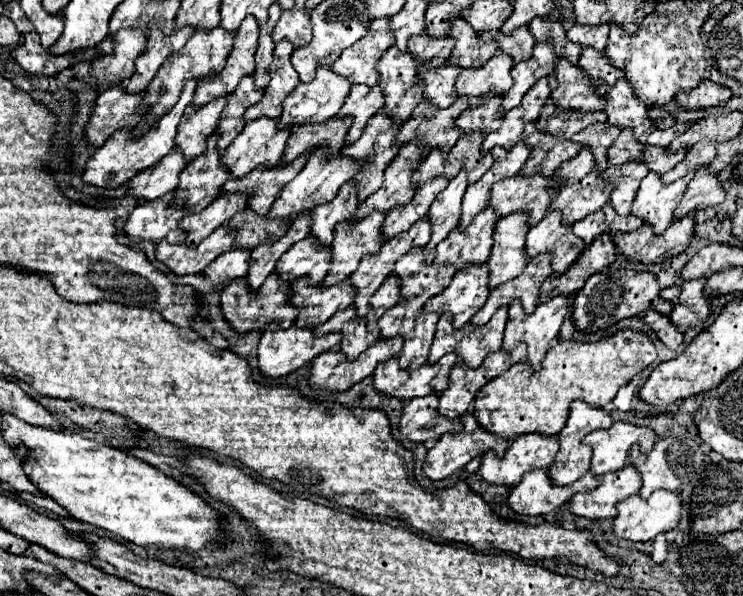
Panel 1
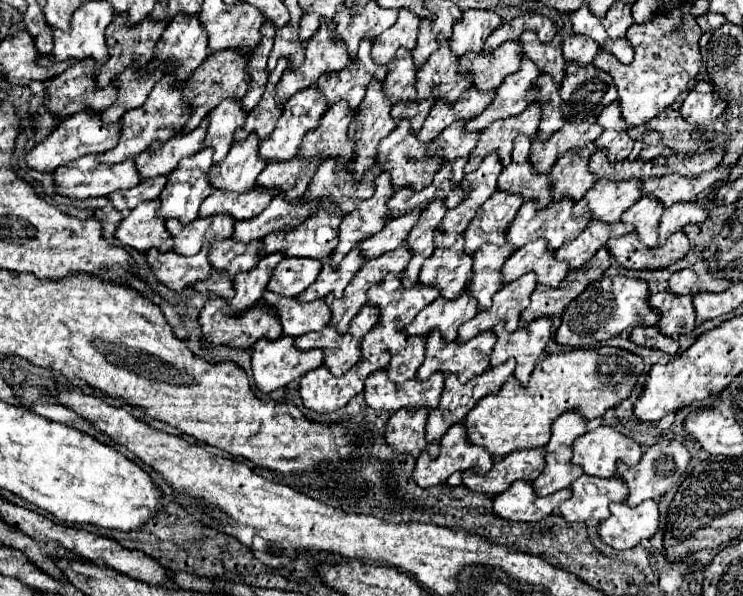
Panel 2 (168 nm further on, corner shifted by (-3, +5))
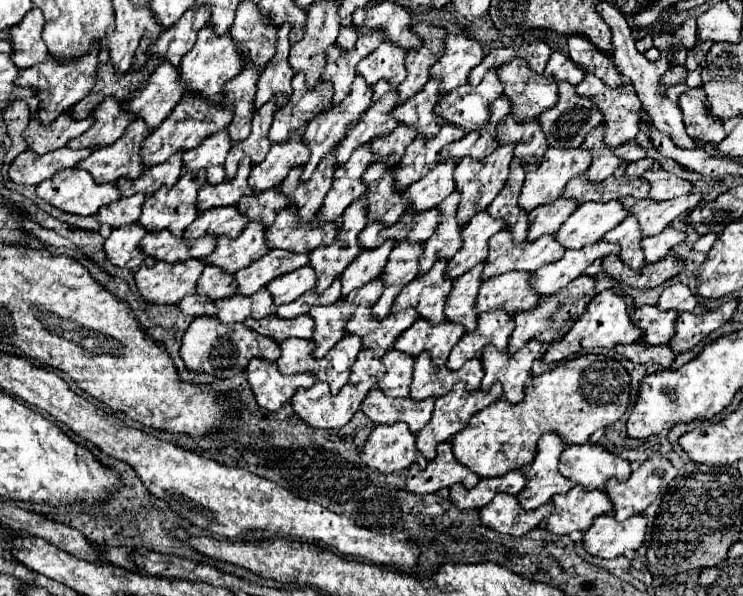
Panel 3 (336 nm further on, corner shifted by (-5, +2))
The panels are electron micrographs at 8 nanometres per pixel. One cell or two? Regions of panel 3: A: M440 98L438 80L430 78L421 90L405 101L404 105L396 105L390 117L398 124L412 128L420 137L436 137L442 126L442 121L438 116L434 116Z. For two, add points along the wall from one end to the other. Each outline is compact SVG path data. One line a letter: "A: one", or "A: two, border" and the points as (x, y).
A: one

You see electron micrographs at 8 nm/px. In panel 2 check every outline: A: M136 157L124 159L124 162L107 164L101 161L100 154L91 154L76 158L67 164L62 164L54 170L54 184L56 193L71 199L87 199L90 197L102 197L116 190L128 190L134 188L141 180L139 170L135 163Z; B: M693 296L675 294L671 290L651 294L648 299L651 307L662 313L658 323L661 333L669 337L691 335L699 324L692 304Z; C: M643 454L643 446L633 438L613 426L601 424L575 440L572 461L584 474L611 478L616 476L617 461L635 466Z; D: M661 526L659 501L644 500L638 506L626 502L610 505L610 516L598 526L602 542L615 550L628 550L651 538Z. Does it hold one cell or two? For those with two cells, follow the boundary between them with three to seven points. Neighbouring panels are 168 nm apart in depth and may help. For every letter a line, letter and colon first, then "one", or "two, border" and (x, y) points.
A: one
B: one
C: one
D: one

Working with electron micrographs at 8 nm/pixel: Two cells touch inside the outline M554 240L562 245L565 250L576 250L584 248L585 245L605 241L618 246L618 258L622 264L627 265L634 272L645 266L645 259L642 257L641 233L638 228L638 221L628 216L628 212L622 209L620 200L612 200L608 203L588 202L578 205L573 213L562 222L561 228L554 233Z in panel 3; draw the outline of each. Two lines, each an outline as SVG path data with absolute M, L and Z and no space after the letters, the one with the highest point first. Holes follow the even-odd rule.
M620 200L578 205L554 233L554 240L565 250L581 249L600 241L605 233L617 227L627 216L628 212L622 209Z
M625 217L622 223L605 233L601 240L610 244L616 244L619 248L619 260L634 272L645 266L645 259L642 257L640 245L642 237L638 228L638 221L634 220L634 217Z

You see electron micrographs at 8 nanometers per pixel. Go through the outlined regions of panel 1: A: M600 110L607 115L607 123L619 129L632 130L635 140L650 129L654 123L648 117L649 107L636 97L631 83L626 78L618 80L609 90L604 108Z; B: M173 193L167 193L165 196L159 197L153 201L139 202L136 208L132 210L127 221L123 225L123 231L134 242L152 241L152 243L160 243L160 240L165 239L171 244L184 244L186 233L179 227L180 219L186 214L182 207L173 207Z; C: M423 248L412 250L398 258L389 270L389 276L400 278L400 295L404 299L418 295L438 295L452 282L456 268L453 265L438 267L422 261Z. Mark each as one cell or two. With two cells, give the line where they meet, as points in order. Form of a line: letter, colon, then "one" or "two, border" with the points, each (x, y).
A: one
B: one
C: one

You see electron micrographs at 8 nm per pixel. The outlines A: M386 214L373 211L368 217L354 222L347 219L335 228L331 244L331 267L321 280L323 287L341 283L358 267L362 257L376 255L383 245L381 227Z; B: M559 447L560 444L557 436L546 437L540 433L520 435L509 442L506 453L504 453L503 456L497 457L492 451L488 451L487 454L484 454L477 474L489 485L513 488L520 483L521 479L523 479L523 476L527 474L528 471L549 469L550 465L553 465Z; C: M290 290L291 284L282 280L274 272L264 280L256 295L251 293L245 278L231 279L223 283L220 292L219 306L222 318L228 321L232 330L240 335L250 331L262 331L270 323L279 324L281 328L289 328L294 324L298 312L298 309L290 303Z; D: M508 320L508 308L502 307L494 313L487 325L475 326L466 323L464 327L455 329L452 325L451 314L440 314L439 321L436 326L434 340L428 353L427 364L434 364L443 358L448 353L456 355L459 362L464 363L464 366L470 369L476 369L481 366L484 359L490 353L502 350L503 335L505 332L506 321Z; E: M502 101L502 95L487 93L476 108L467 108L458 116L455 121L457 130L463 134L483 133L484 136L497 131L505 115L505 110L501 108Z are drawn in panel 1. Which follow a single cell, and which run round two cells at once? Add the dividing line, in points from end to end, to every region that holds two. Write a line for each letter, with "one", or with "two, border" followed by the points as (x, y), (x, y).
A: one
B: one
C: one
D: one
E: one

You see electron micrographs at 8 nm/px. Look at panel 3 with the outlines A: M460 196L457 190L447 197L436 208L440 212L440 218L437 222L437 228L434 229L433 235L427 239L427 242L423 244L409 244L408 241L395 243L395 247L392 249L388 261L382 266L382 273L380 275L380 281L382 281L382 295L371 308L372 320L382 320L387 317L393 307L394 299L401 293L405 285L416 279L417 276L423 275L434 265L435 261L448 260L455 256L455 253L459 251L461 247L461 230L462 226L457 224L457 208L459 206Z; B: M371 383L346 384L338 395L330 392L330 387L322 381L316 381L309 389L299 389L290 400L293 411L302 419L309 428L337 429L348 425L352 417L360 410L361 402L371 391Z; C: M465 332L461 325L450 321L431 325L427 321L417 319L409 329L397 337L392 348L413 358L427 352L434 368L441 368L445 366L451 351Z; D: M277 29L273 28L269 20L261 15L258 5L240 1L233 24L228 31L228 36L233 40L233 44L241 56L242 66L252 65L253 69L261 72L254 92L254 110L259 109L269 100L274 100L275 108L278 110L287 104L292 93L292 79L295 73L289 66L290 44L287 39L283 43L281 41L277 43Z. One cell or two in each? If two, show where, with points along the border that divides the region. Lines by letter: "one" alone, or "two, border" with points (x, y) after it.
A: two, border (422, 244), (418, 257), (418, 275)
B: one
C: one
D: two, border (277, 43), (274, 46), (272, 56), (261, 72)

